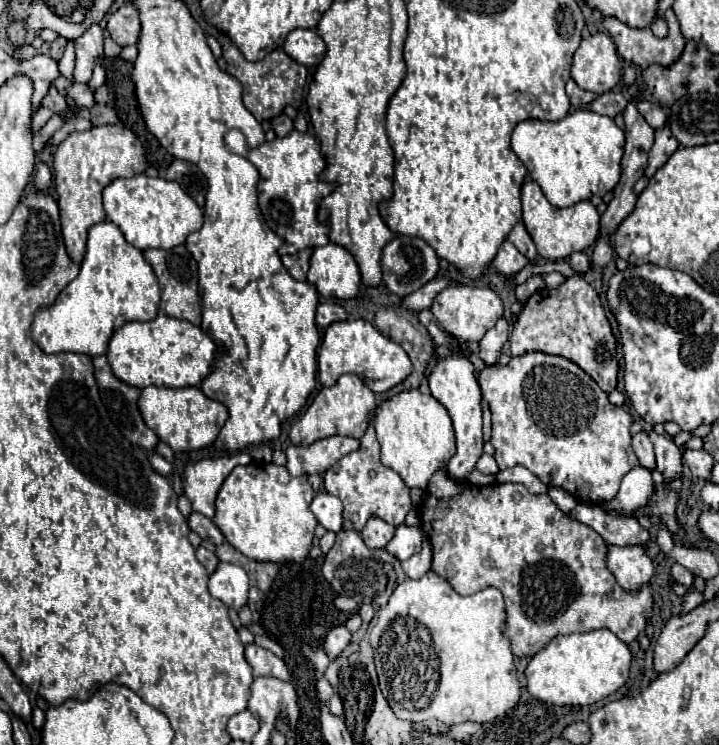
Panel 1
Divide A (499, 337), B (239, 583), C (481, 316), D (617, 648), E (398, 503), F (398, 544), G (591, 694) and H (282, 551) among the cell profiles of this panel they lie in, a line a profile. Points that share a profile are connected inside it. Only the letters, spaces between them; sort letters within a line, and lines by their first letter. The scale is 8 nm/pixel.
A
B
C
D G
E
F
H

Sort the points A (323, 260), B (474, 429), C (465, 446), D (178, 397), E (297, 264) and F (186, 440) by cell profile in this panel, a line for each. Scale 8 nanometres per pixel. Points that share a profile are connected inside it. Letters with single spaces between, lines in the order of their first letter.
A
B C
D F
E

